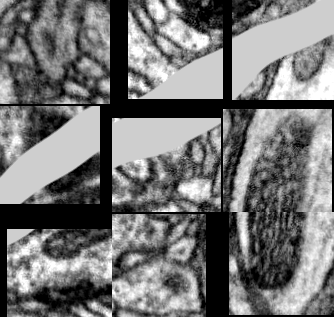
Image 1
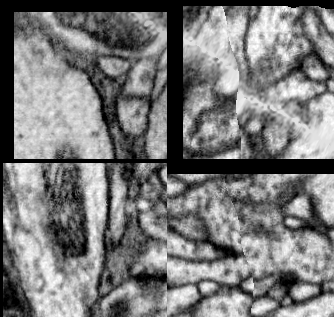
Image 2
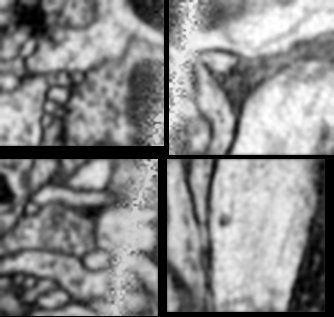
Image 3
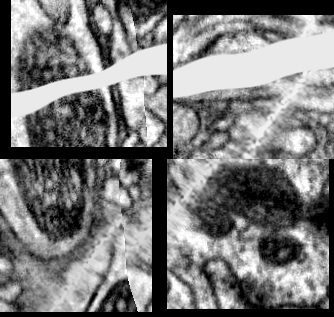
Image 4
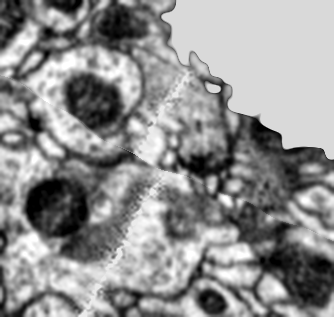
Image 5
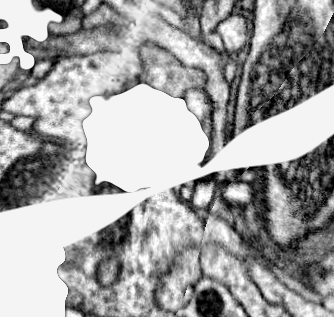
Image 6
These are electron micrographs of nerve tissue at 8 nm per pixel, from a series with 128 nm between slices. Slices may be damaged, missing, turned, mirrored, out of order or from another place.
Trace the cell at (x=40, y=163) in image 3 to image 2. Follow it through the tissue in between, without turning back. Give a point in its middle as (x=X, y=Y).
(x=275, y=134)

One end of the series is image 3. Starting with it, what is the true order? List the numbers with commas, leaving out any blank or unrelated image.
3, 2, 1, 4, 6, 5

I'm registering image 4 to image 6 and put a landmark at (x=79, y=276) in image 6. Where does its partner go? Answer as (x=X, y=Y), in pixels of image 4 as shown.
(x=250, y=280)

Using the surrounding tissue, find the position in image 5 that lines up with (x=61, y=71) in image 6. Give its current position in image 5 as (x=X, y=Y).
(x=59, y=63)

